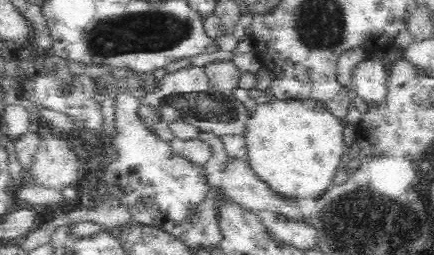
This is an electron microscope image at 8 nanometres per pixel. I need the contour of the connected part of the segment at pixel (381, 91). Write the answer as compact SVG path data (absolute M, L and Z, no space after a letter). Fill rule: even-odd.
M368 59L353 71L353 80L349 89L368 105L383 106L389 94L388 79L384 63Z

